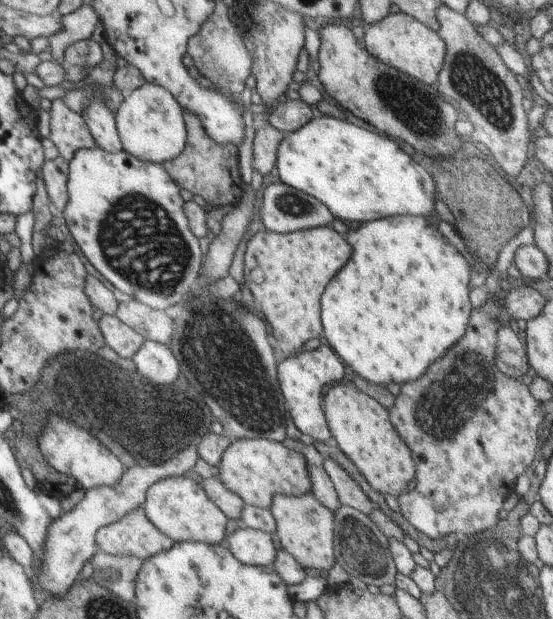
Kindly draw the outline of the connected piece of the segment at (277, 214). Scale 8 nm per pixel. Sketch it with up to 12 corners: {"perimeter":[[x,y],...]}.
{"perimeter":[[282,181],[263,192],[266,230],[331,226],[323,202]]}

